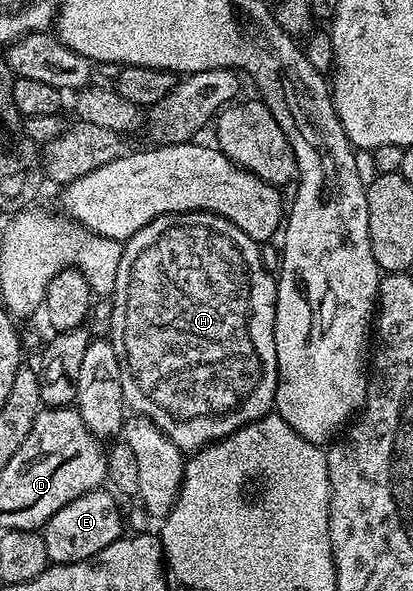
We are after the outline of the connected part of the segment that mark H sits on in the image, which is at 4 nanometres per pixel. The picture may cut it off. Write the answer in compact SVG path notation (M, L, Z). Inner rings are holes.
M166 213L152 219L136 235L132 235L122 246L120 267L116 271L116 287L108 300L112 307L112 319L108 340L115 349L119 361L120 379L123 385L123 400L137 416L146 417L155 424L183 451L197 451L213 441L224 439L253 421L267 416L274 409L274 396L278 386L278 364L276 363L276 295L278 283L273 272L265 269L261 262L259 242L253 241L236 223L215 213Z

